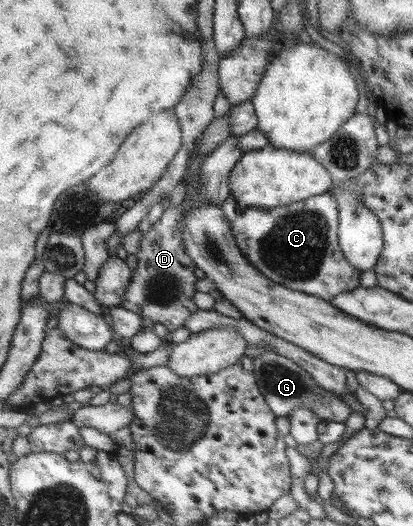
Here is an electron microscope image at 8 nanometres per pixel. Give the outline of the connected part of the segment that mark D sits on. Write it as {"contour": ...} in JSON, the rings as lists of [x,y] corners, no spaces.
{"contour":[[[185,198],[181,205],[164,209],[157,224],[153,224],[152,228],[144,234],[136,253],[138,259],[137,269],[132,273],[131,283],[129,283],[127,293],[123,297],[123,303],[120,305],[130,312],[135,312],[135,315],[141,318],[149,318],[153,323],[163,324],[168,332],[175,332],[179,328],[184,328],[185,322],[188,322],[189,318],[200,310],[200,307],[193,300],[199,293],[199,290],[197,290],[199,278],[195,276],[195,268],[198,266],[187,253],[187,247],[183,243],[183,224],[185,224],[185,218],[187,218],[187,210],[191,210],[191,207],[187,206],[189,206],[189,203]]]}

